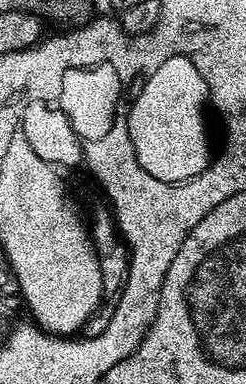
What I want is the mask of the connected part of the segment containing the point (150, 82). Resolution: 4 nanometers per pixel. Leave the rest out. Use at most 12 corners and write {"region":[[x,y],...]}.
{"region":[[189,56],[165,58],[137,88],[127,120],[169,122],[175,164],[205,164],[199,118],[205,82]]}

